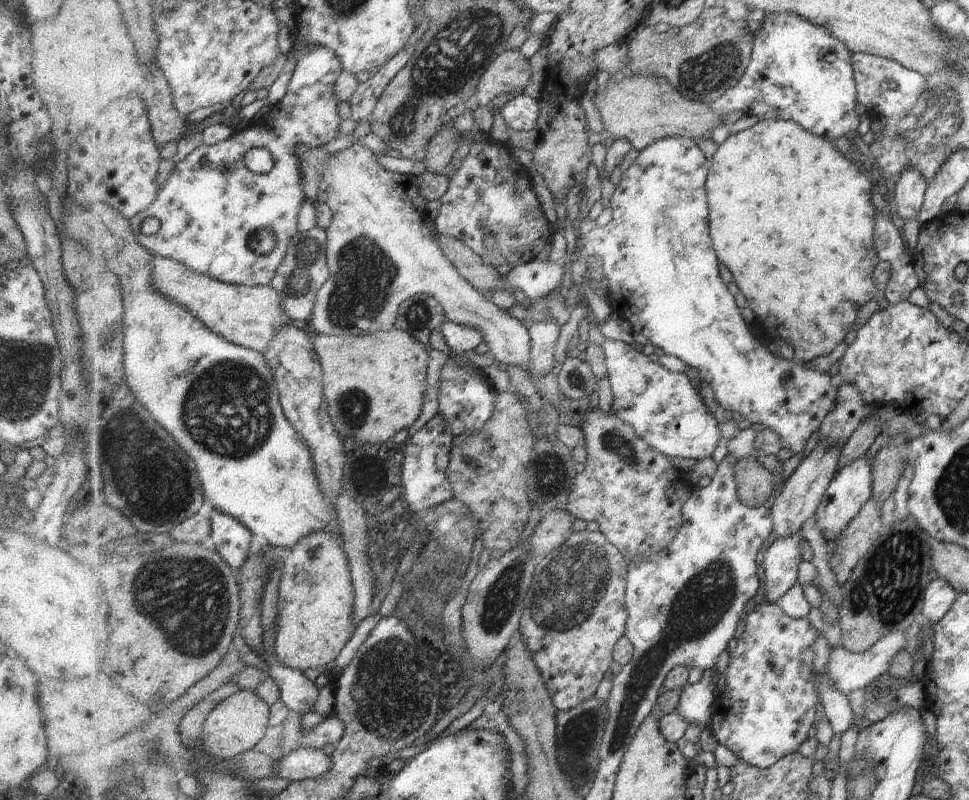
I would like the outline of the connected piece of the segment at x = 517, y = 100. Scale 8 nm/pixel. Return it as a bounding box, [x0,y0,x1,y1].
[500,93,541,131]

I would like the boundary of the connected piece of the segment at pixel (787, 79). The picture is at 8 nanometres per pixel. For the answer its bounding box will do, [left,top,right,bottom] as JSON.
[712,13,861,142]

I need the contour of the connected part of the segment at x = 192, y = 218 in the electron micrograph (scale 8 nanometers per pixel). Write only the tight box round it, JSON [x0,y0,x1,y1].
[130,43,344,287]

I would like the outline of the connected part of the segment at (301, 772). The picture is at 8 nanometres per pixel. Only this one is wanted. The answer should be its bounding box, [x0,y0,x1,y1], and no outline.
[276,749,332,781]

